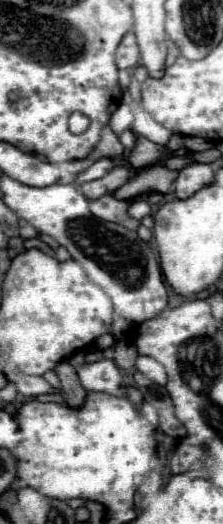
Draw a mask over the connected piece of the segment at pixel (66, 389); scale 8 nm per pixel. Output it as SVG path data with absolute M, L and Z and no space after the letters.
M63 361L63 363L57 363L55 373L61 381L61 395L63 395L65 403L69 407L79 407L83 403L87 391L81 387L77 373L75 373L75 367L71 367L67 361Z

